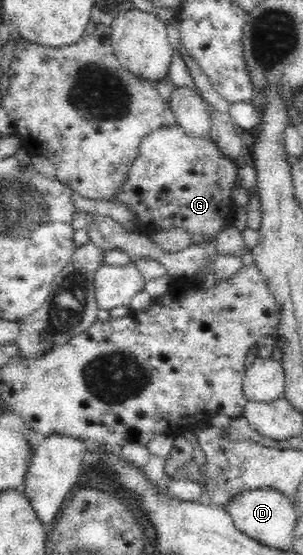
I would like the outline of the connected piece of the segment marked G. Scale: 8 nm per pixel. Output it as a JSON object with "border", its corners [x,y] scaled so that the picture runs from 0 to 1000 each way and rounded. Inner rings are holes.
{"border":[[[587,220],[574,225],[541,225],[512,232],[469,249],[455,283],[429,297],[422,323],[403,333],[403,348],[373,362],[419,369],[442,387],[459,393],[459,414],[469,420],[505,420],[535,411],[568,407],[601,409],[640,429],[640,438],[673,432],[706,432],[743,396],[762,393],[772,368],[762,360],[759,342],[782,333],[782,308],[795,292],[759,290],[739,279],[700,245],[640,247],[620,241]]]}

